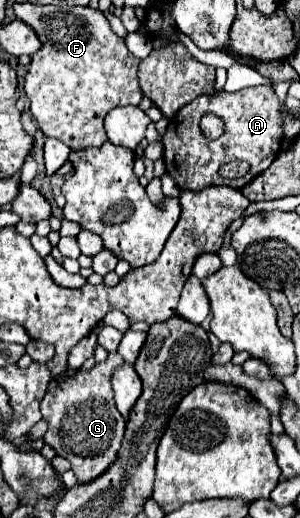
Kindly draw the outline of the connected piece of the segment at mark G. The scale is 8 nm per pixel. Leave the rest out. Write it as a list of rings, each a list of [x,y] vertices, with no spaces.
[[[110,353],[104,363],[96,363],[90,371],[70,369],[62,377],[54,377],[40,403],[42,417],[50,423],[44,441],[54,447],[60,457],[72,463],[78,483],[98,479],[118,457],[126,423],[114,405],[112,373],[124,365],[118,353]]]

